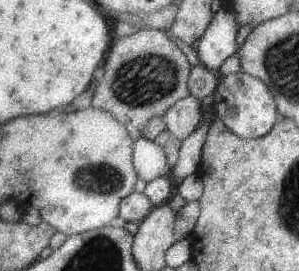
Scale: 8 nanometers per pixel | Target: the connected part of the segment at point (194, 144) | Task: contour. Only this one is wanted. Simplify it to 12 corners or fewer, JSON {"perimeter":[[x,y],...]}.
{"perimeter":[[203,114],[199,128],[182,140],[172,166],[172,185],[197,172],[211,118]]}

